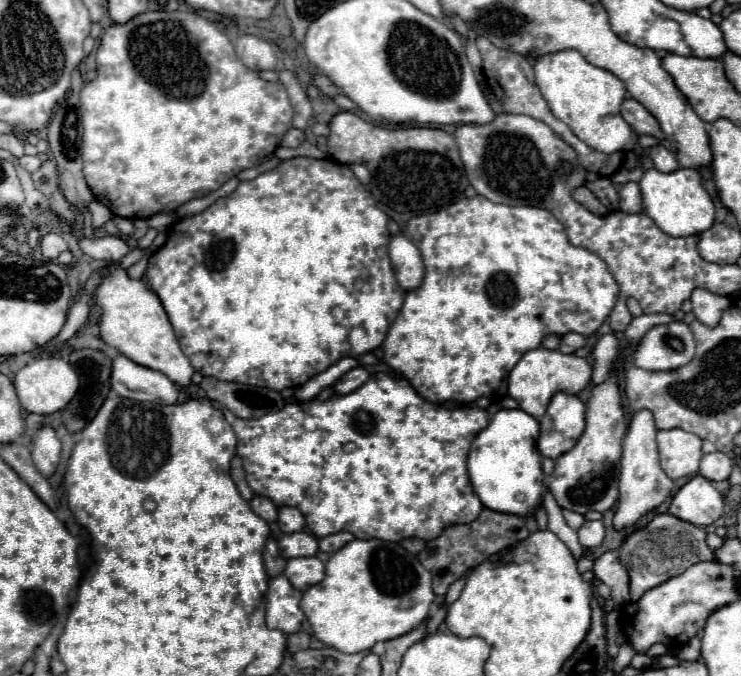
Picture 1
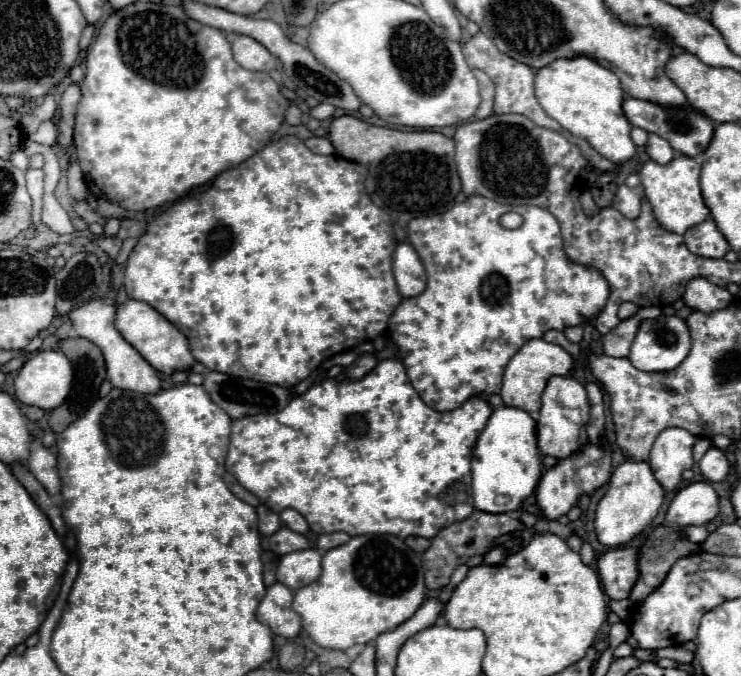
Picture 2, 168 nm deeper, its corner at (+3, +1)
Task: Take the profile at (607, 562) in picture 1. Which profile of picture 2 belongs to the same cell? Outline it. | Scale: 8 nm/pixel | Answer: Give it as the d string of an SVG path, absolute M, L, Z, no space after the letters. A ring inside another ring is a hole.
M614 548L598 558L598 572L604 592L614 600L628 598L638 580L638 548Z

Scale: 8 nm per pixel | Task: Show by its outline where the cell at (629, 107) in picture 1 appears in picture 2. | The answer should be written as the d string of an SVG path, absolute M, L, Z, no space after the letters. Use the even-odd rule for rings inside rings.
M628 98L628 100L624 100L624 104L626 104L626 118L632 126L640 126L646 132L654 132L654 134L662 136L680 154L698 156L708 148L708 144L712 140L714 122L692 106L666 108L666 106L660 106L660 104L648 102L648 100L638 100L638 98Z

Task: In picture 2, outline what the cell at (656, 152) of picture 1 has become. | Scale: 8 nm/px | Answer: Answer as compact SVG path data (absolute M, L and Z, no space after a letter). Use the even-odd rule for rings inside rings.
M650 134L650 136L648 136L646 152L648 152L648 156L650 156L654 162L658 162L658 164L666 164L666 162L670 162L670 160L674 158L674 150L672 150L670 144L668 144L664 138L660 138L658 134Z

